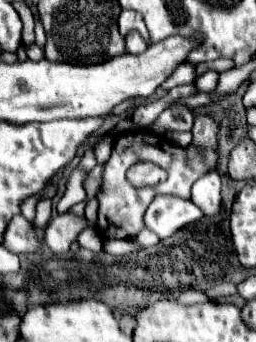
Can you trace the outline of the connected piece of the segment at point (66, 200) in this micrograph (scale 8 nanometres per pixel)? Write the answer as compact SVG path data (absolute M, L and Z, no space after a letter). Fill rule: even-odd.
M76 167L76 169L72 171L70 179L68 179L66 193L64 193L64 195L60 197L60 201L56 203L56 211L58 211L58 213L66 213L72 205L76 205L76 203L80 203L80 201L86 199L86 191L84 191L84 187L82 187L84 179L86 179L86 171Z

